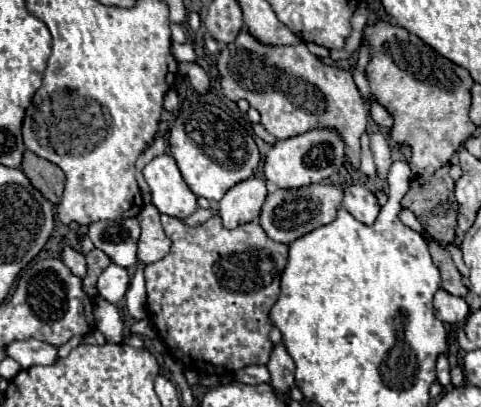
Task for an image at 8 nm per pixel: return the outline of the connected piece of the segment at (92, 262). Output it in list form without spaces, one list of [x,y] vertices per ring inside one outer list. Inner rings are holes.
[[[93,249],[89,255],[87,255],[87,275],[83,279],[83,287],[87,291],[89,297],[95,297],[97,295],[97,289],[95,289],[95,283],[101,275],[101,271],[105,267],[111,265],[111,259],[101,251],[101,249]]]

